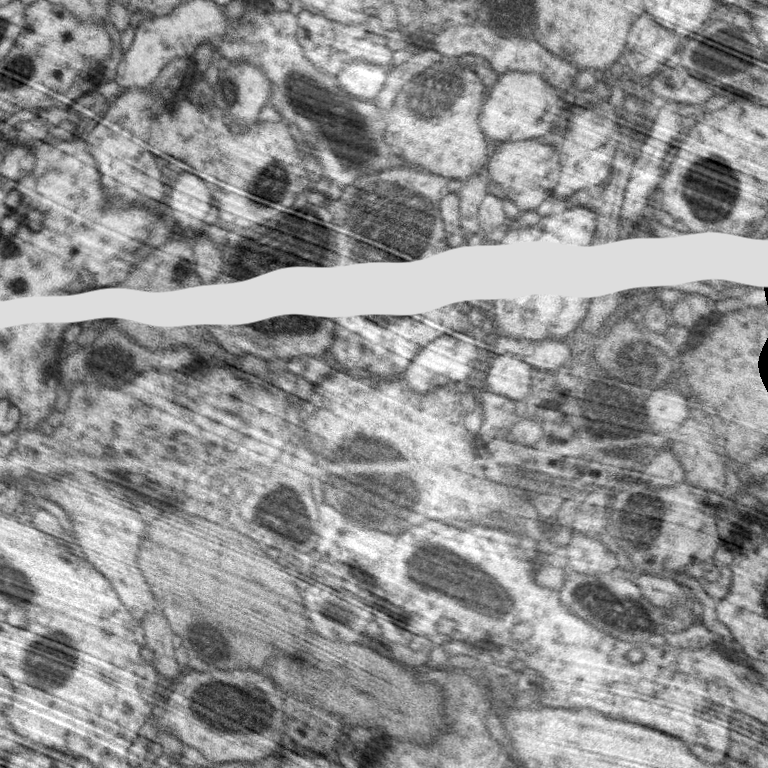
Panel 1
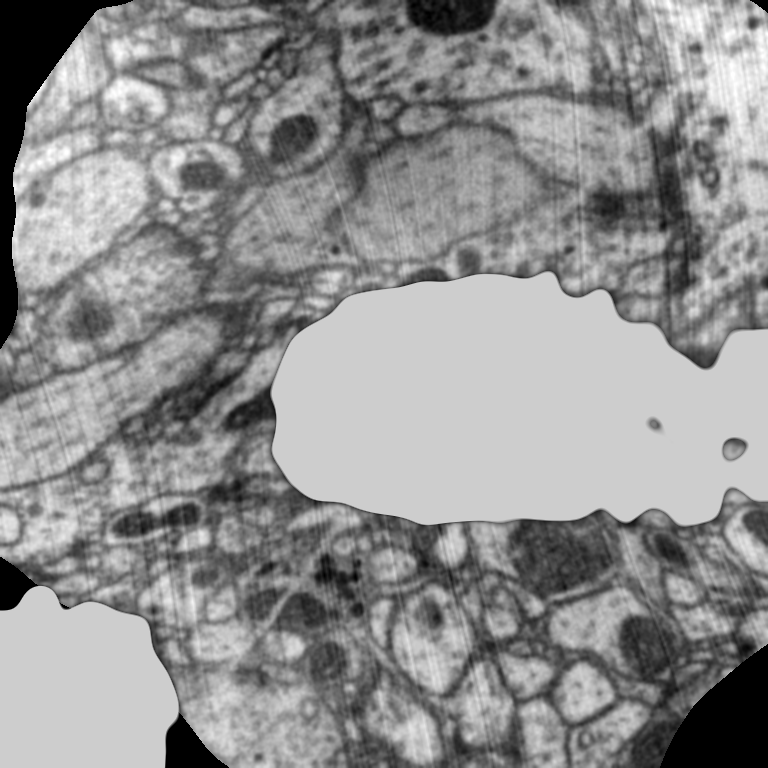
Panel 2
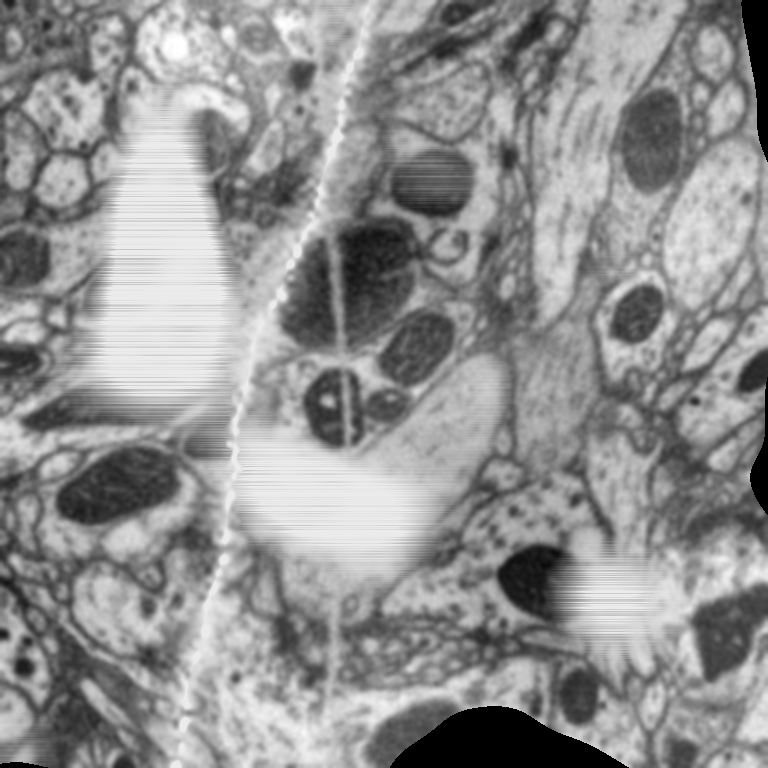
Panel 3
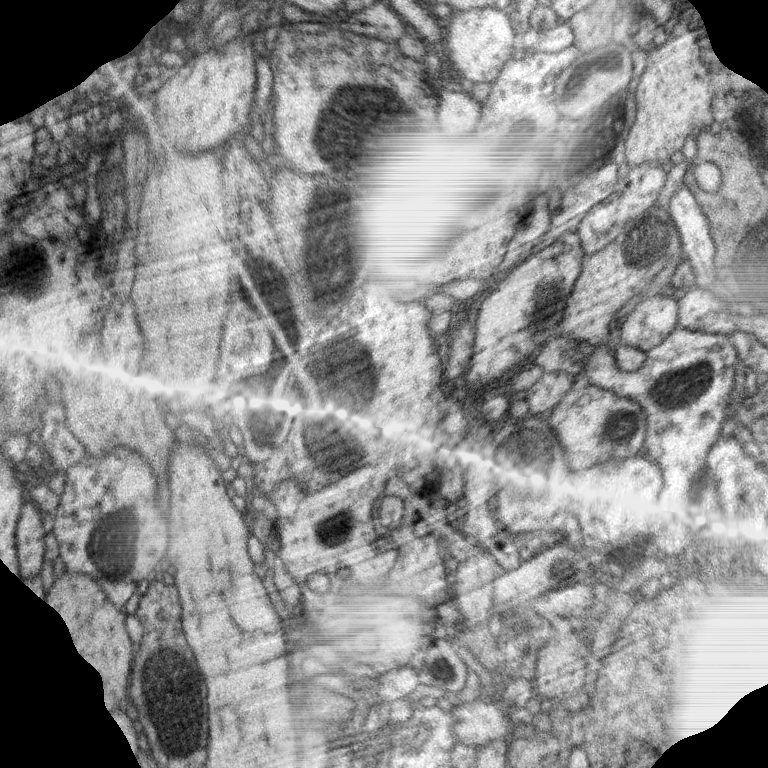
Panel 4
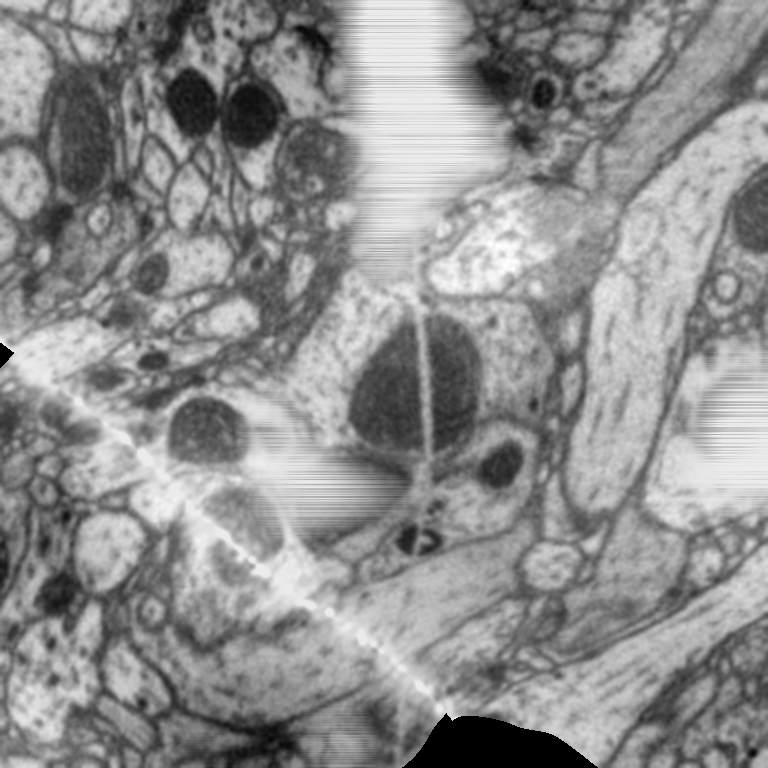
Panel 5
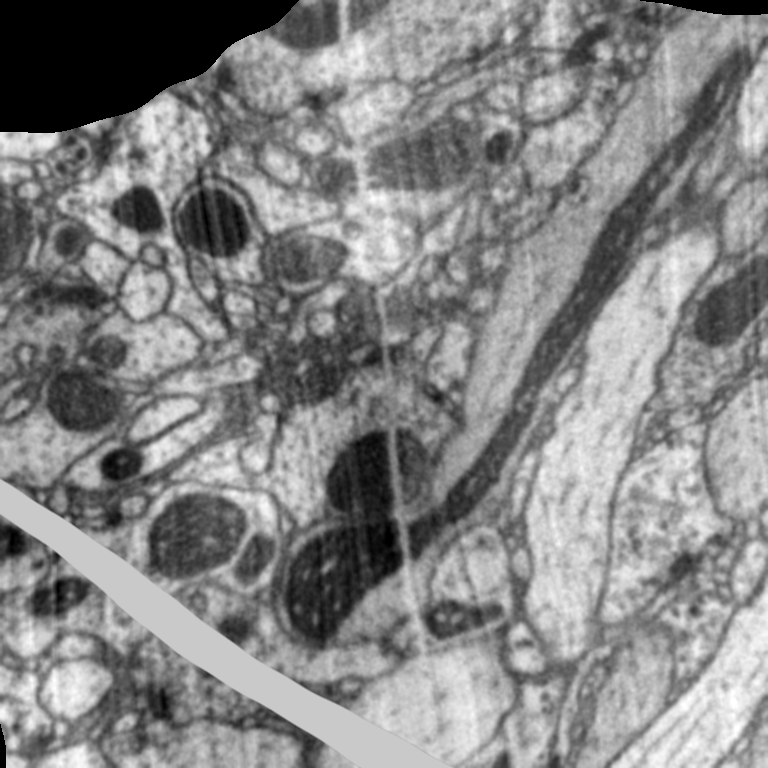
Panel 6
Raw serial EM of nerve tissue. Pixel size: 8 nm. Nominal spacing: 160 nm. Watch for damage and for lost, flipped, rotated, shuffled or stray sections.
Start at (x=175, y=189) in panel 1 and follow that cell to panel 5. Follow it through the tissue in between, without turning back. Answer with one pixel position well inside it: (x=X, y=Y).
(x=158, y=504)

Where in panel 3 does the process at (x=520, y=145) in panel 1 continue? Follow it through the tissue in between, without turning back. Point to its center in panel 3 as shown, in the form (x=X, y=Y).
(x=105, y=163)

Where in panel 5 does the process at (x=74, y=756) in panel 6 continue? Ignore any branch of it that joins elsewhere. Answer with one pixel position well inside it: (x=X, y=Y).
(x=130, y=681)

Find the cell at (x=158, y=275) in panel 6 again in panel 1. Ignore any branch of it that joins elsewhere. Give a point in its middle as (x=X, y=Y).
(x=519, y=106)

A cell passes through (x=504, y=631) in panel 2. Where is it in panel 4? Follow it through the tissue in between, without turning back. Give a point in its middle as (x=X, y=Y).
(x=548, y=390)

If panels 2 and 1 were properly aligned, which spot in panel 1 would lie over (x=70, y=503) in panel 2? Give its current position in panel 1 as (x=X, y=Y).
(x=642, y=683)

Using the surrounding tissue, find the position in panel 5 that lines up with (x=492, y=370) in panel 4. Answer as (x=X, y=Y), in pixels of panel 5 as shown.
(x=276, y=273)

